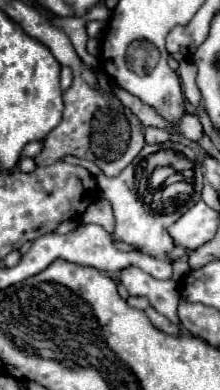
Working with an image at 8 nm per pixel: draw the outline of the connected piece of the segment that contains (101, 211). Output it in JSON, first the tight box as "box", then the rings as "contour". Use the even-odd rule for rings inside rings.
{"box":[81,198,115,234],"contour":[[[97,198],[81,216],[81,222],[93,222],[103,226],[109,234],[113,234],[115,230],[115,216],[113,216],[113,208],[111,202],[105,198]]]}

